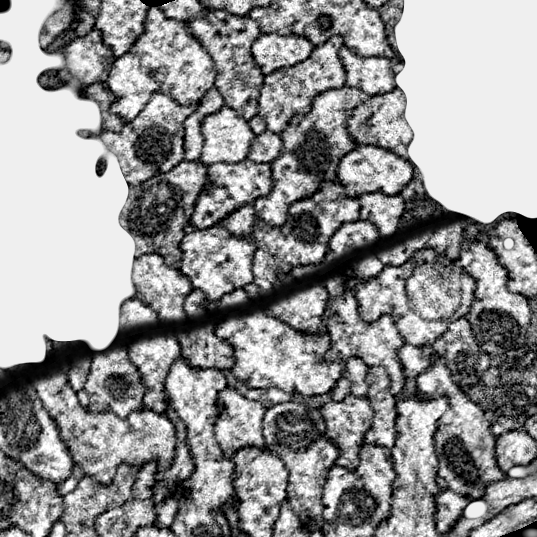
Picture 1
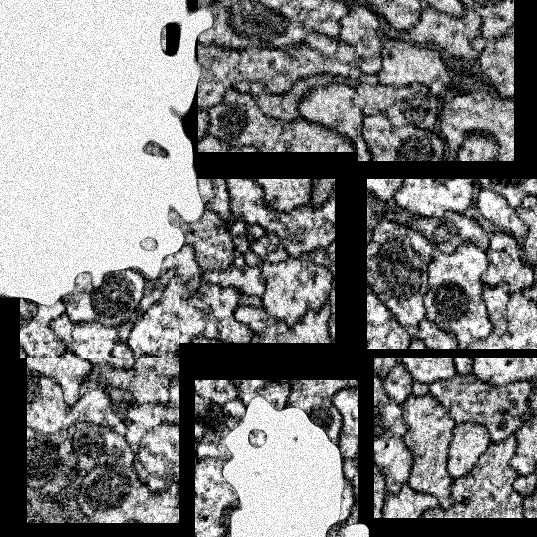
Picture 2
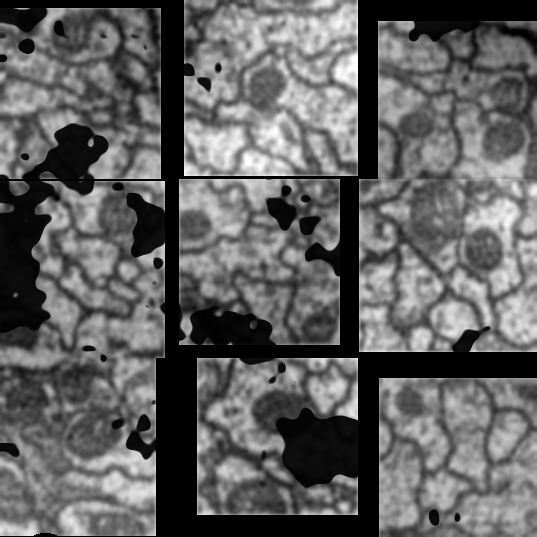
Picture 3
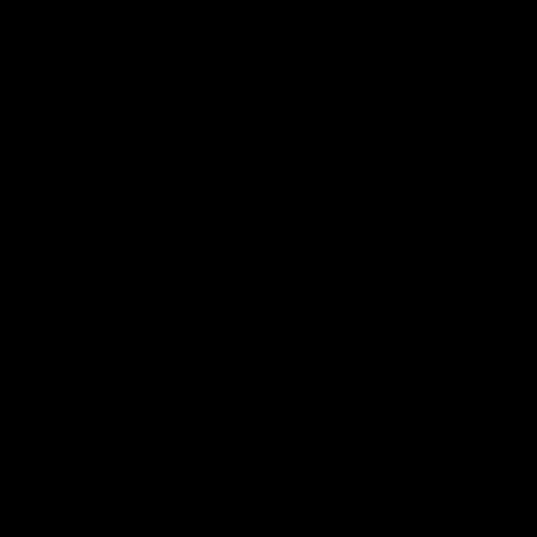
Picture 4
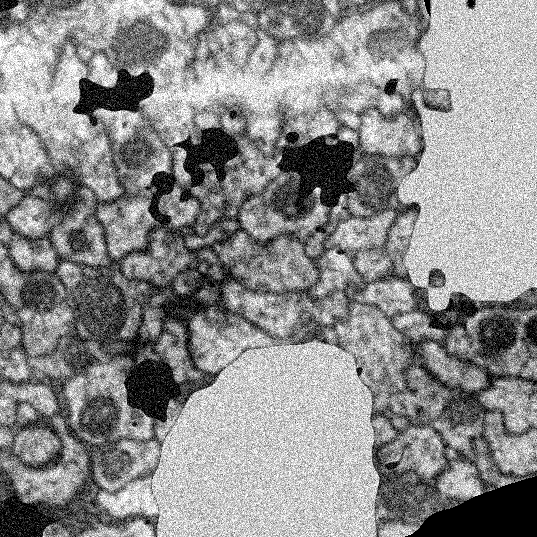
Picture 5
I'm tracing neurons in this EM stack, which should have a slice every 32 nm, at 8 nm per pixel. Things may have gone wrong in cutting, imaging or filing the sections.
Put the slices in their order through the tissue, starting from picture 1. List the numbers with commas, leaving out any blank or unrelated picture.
1, 2, 3, 5

